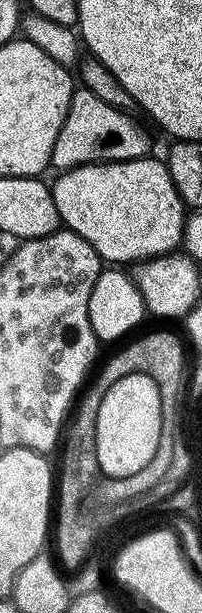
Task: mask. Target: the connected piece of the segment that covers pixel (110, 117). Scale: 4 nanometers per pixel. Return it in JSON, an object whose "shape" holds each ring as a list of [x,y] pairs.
{"shape":[[[75,88],[72,99],[68,103],[68,115],[64,115],[64,127],[60,127],[60,135],[56,135],[56,143],[52,147],[50,165],[58,171],[75,169],[81,165],[96,165],[100,161],[131,161],[137,157],[147,156],[151,152],[150,137],[130,118],[131,114],[125,109],[117,109],[92,91]]]}

